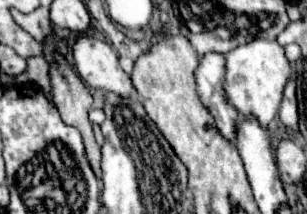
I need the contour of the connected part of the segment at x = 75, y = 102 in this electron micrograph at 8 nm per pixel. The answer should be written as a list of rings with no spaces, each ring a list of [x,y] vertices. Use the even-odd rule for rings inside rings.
[[[56,53],[56,63],[50,67],[52,77],[52,93],[54,103],[60,111],[60,117],[66,125],[72,125],[80,131],[84,141],[84,153],[90,161],[94,175],[100,179],[100,145],[94,139],[92,123],[88,119],[88,111],[92,107],[92,95],[88,93],[82,79],[72,71],[68,61]]]

